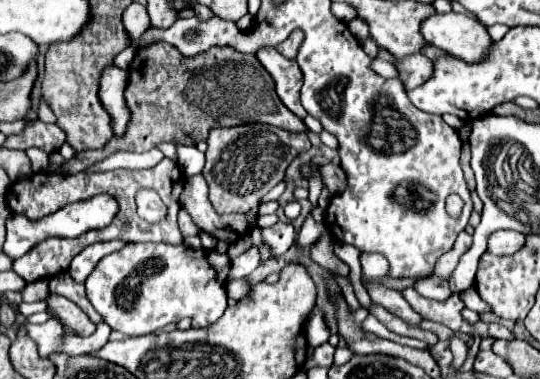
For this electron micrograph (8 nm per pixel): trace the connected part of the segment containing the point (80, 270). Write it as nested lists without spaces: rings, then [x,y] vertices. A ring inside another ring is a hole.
[[[101,241],[95,245],[85,247],[69,265],[69,275],[75,279],[75,283],[85,283],[85,279],[89,277],[89,273],[93,271],[93,267],[99,263],[99,259],[111,251],[117,251],[119,247],[123,247],[123,241]]]

